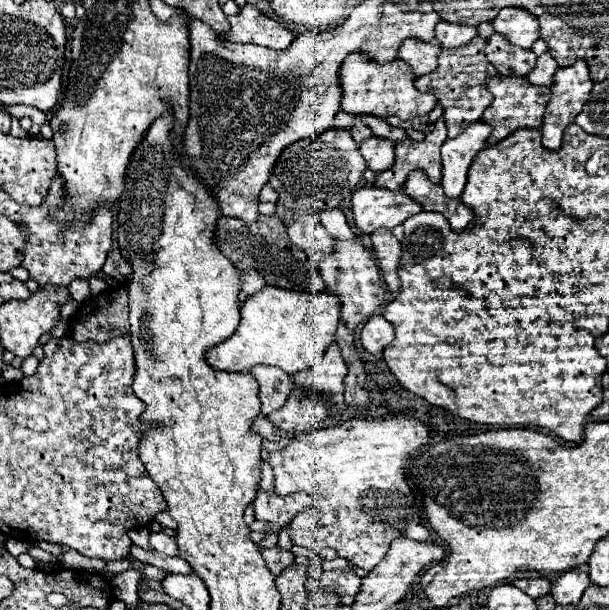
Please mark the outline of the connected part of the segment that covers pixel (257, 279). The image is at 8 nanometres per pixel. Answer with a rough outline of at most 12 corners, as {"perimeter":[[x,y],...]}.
{"perimeter":[[257,270],[241,272],[241,290],[257,294],[267,286]]}

